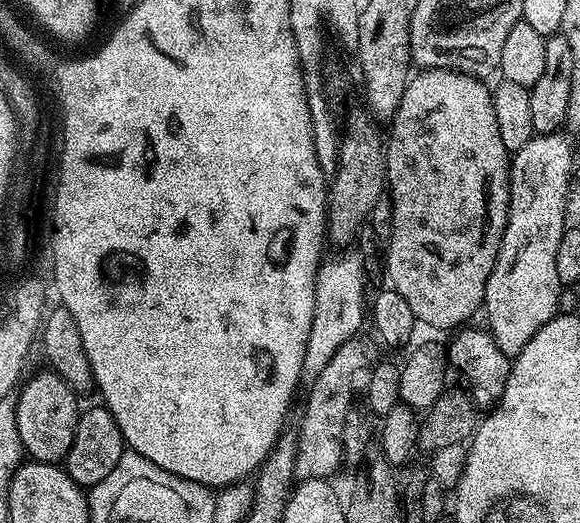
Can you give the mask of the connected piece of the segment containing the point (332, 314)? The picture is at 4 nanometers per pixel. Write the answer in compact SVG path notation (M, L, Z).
M342 249L331 257L323 258L318 265L318 279L314 283L314 316L312 317L312 329L308 337L308 345L304 349L304 361L302 362L302 373L307 380L313 381L320 373L320 369L324 369L324 365L328 365L328 361L332 361L341 347L350 339L355 338L359 334L358 331L362 327L362 319L364 323L364 310L368 305L368 295L366 299L366 279L368 280L368 272L366 269L366 261L363 252L358 249Z

